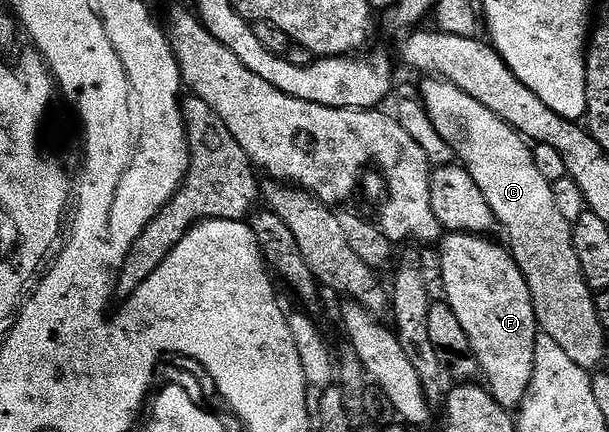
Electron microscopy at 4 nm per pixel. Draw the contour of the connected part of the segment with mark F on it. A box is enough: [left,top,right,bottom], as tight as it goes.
[439,233,541,412]

